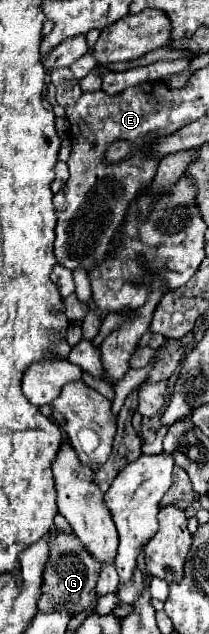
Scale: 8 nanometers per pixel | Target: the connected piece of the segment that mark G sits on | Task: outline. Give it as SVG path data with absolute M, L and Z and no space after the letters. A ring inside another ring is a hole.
M63 533L55 535L55 545L49 553L49 563L45 567L45 585L43 585L43 595L39 599L39 611L41 613L49 613L49 611L57 611L57 609L65 609L69 611L73 617L79 615L85 609L95 607L97 603L97 593L95 593L95 583L99 579L101 573L101 563L95 561L85 547L81 545L81 541L77 541L77 537L67 537Z

